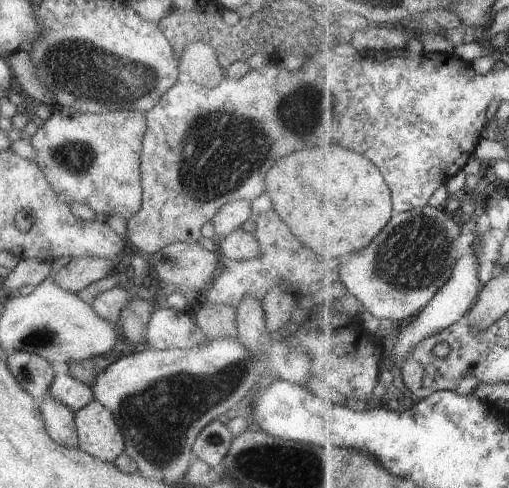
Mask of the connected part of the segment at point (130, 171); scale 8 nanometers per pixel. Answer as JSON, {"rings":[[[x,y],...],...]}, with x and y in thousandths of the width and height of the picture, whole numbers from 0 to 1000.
{"rings":[[[130,219],[102,221],[94,244],[67,277],[55,281],[71,309],[65,330],[83,350],[94,379],[122,416],[169,416],[189,441],[232,441],[251,449],[277,420],[275,311],[285,270],[281,232],[269,227],[210,227],[208,232],[149,232]]]}

